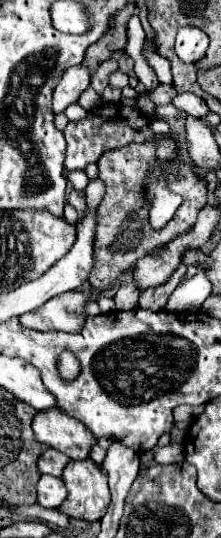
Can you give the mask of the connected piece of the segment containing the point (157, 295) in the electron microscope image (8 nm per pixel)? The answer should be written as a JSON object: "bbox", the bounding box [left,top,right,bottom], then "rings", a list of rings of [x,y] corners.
{"bbox":[139,265,187,311],"rings":[[[179,265],[177,271],[173,273],[173,279],[167,281],[167,285],[163,287],[155,287],[155,289],[147,289],[139,295],[139,307],[141,309],[149,309],[149,311],[163,311],[167,305],[169,295],[175,291],[175,287],[181,283],[181,279],[185,277],[187,267]]]}

